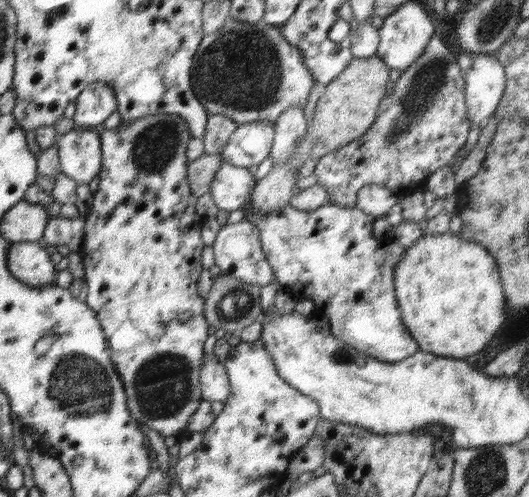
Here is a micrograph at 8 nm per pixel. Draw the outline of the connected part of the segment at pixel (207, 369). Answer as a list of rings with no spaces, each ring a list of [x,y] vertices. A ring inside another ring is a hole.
[[[205,355],[202,358],[202,369],[200,374],[200,389],[202,400],[209,403],[222,402],[231,393],[226,366],[213,355]]]

